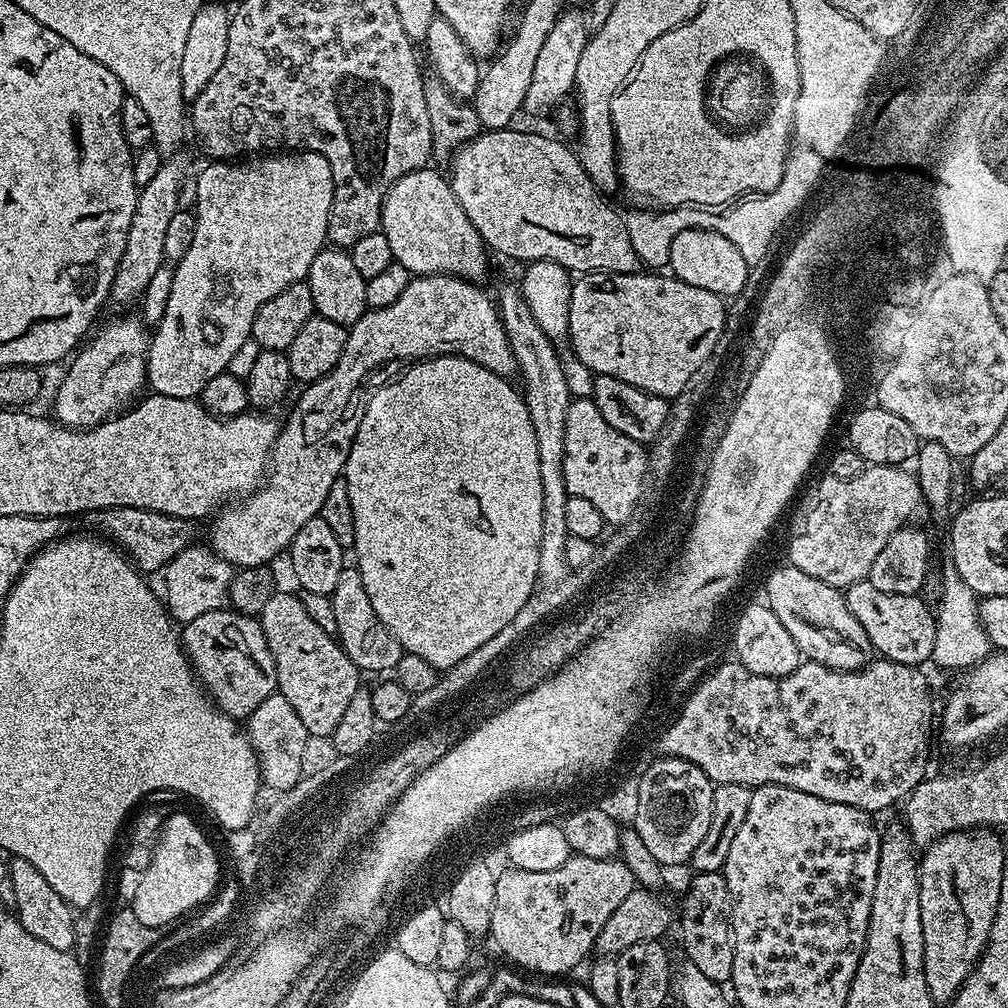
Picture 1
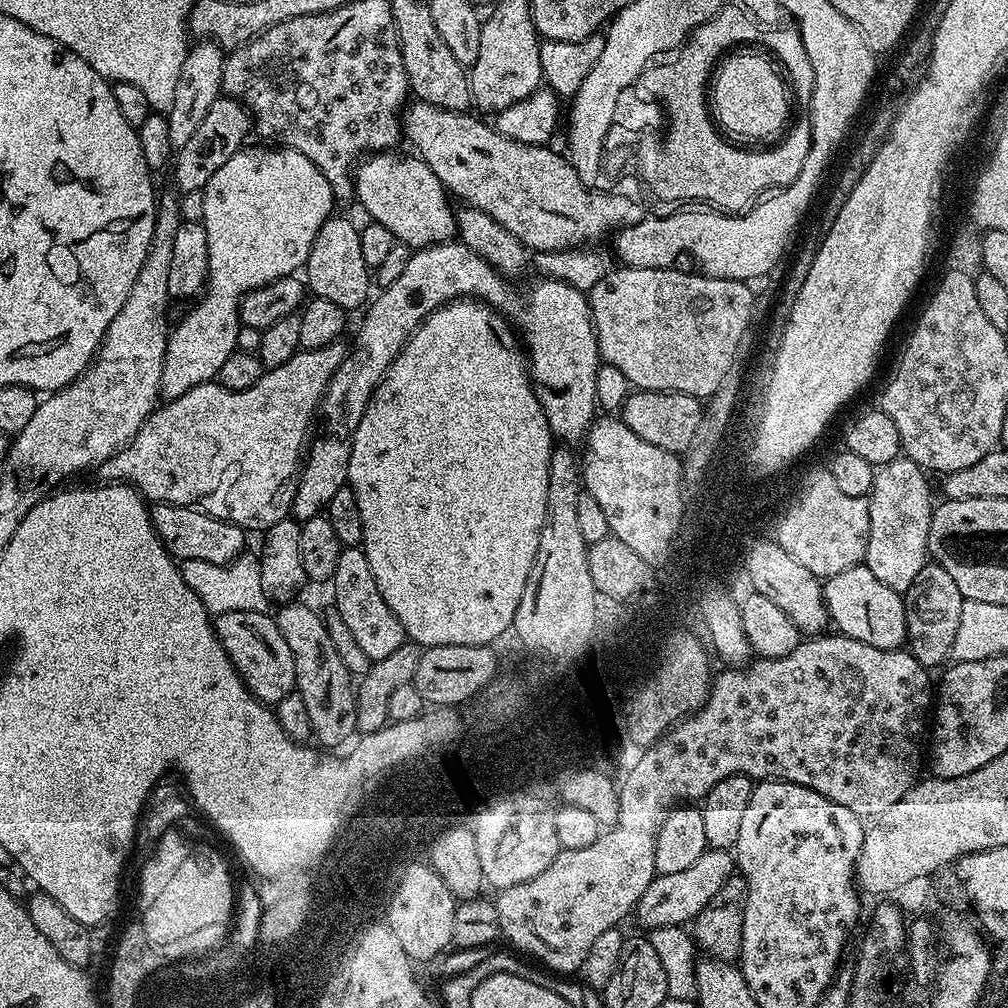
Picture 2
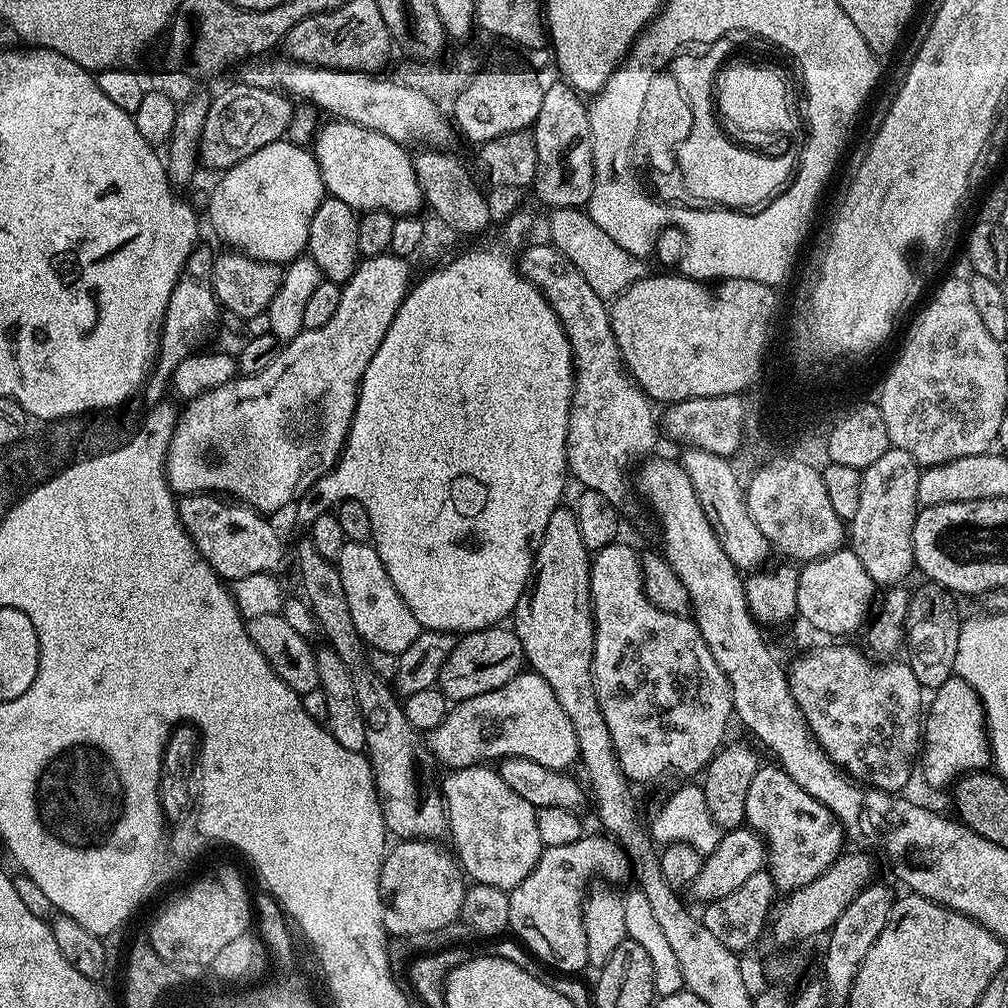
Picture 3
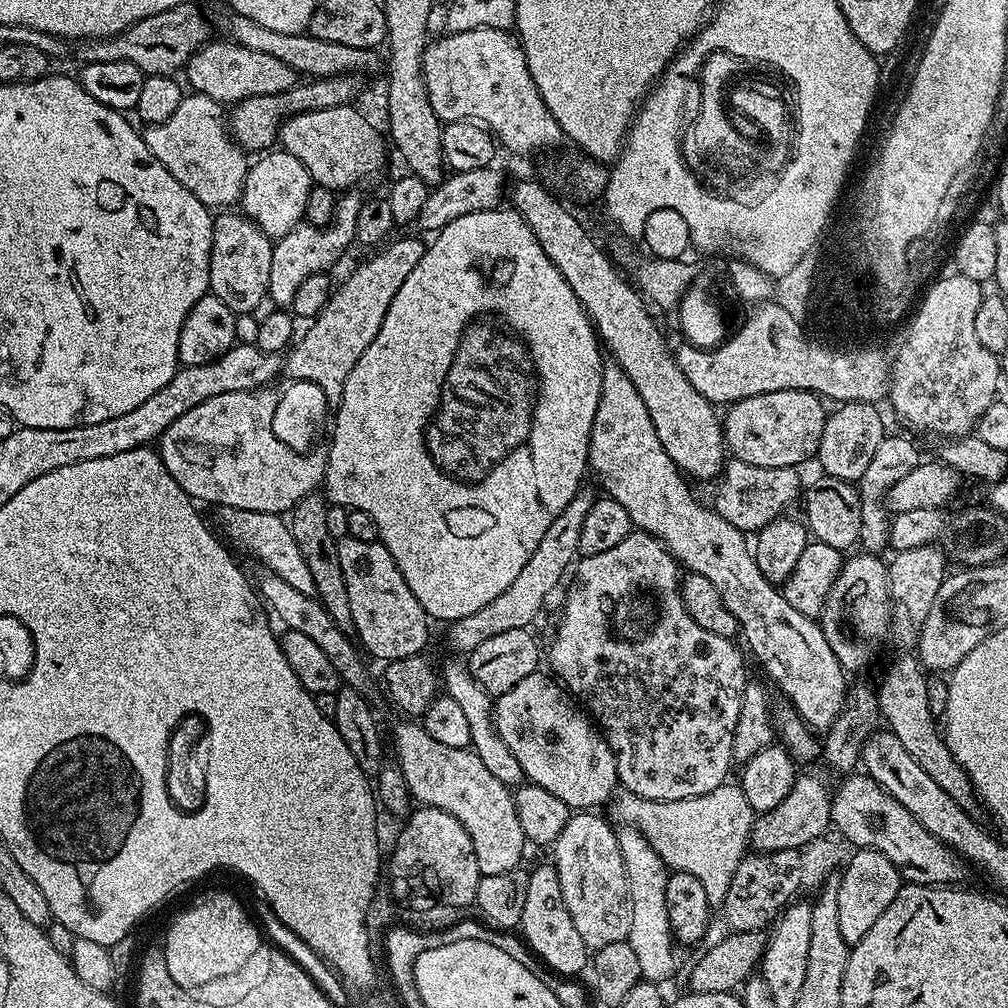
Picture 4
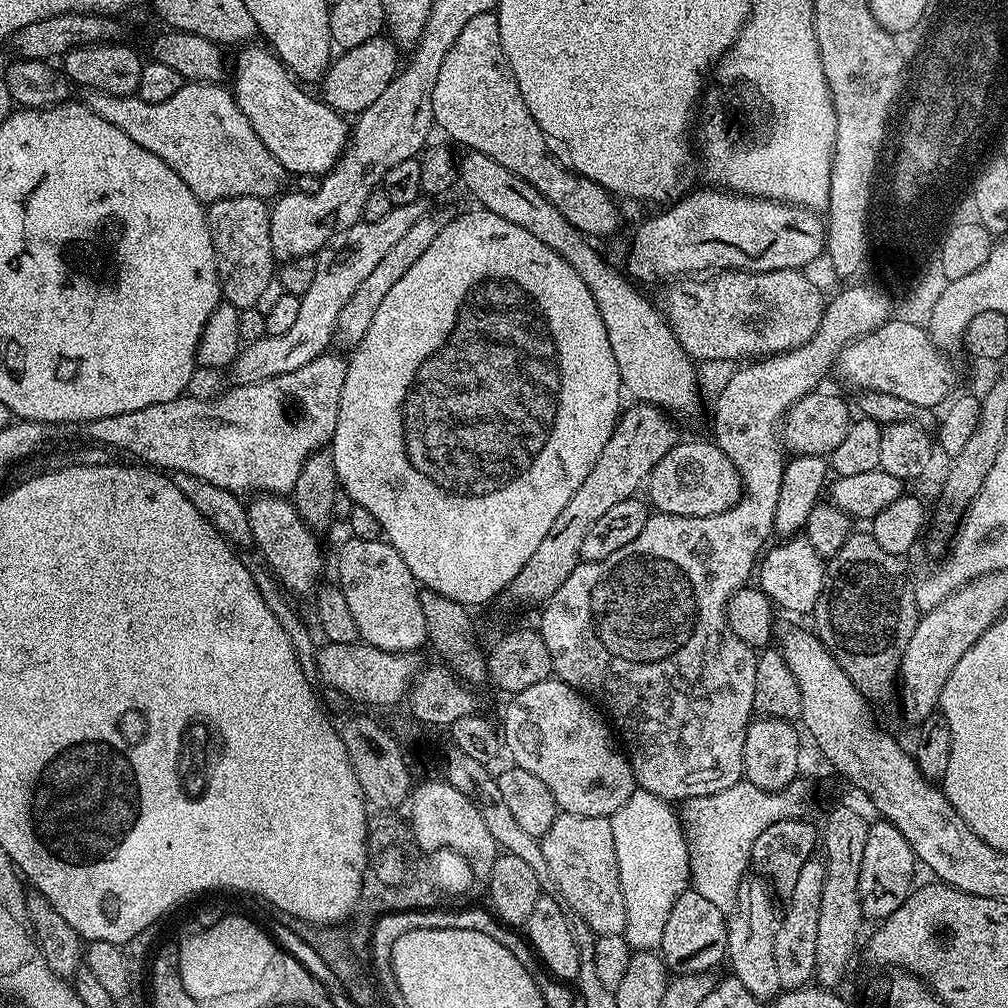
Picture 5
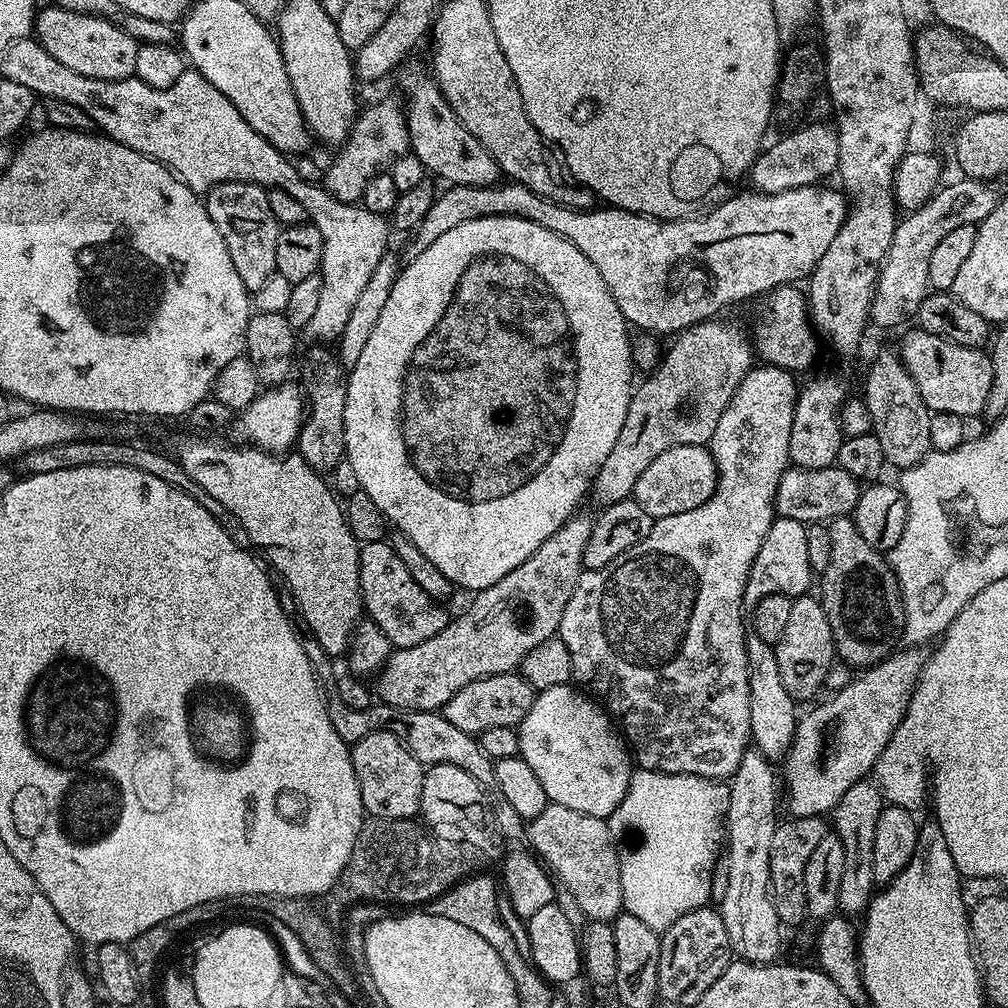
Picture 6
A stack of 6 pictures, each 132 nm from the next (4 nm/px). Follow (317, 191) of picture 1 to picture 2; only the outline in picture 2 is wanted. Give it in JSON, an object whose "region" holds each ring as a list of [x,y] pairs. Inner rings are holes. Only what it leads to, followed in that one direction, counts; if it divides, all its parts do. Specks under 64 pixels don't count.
{"region":[[[245,146],[238,149],[202,190],[202,223],[206,230],[206,250],[210,250],[208,282],[202,295],[191,305],[193,308],[181,318],[180,325],[177,328],[175,325],[168,333],[160,383],[160,395],[165,401],[186,394],[186,390],[194,390],[194,386],[216,380],[216,372],[222,370],[226,358],[237,351],[236,339],[242,327],[240,299],[254,288],[265,288],[278,278],[299,273],[305,267],[319,228],[333,215],[334,197],[330,182],[326,182],[318,166],[314,166],[306,154],[298,154],[298,150],[283,146],[264,147],[268,148]]]}

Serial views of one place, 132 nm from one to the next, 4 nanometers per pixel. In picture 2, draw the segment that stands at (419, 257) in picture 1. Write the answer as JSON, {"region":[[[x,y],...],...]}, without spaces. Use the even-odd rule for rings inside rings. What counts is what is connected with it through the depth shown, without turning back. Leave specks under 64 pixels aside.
{"region":[[[374,154],[359,163],[354,174],[355,199],[360,199],[361,206],[375,223],[386,226],[399,243],[413,250],[451,241],[457,235],[456,212],[444,183],[415,155],[409,154],[405,160],[390,157]]]}

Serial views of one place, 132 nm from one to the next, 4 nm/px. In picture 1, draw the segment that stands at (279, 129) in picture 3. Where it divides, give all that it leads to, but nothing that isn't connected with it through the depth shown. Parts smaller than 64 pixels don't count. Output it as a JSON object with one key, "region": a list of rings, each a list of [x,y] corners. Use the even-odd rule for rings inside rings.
{"region":[[[172,158],[165,159],[161,163],[158,174],[154,174],[151,182],[146,182],[146,186],[139,189],[136,198],[136,209],[134,218],[130,218],[130,230],[126,234],[126,250],[116,267],[114,282],[112,283],[111,303],[132,304],[141,299],[150,282],[154,278],[154,273],[158,271],[158,266],[166,263],[164,258],[164,243],[166,230],[168,229],[170,218],[181,207],[180,187],[184,184],[184,168]]]}

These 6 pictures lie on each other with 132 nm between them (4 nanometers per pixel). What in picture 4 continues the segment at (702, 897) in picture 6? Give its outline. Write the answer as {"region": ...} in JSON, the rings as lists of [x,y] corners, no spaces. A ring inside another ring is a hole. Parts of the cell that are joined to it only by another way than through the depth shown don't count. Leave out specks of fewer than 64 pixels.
{"region":[[[621,827],[616,837],[618,846],[622,850],[622,862],[626,866],[628,893],[632,907],[630,934],[627,941],[638,957],[641,977],[648,982],[664,982],[664,979],[676,968],[676,960],[672,957],[674,941],[666,914],[666,882],[669,869],[665,867],[662,858],[651,848],[650,842],[639,829]]]}

